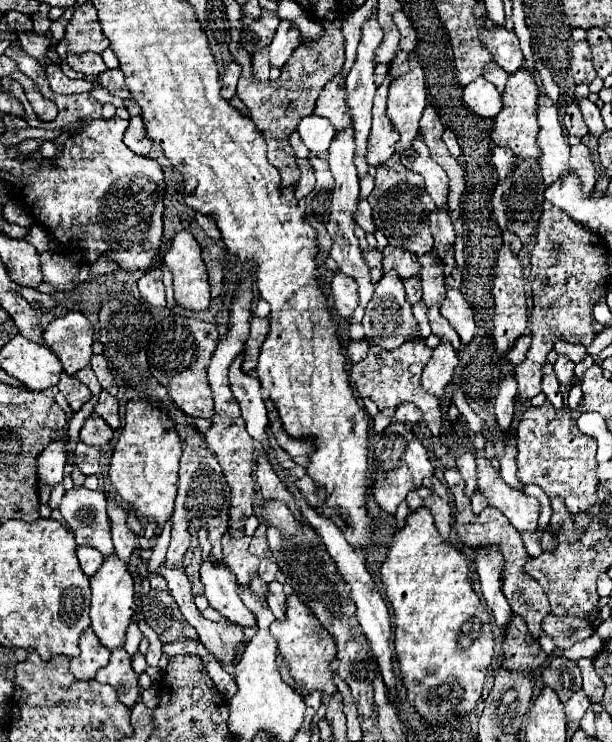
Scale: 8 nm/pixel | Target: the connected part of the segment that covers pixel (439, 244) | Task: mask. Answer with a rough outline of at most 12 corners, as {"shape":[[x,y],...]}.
{"shape":[[434,210],[430,232],[442,262],[454,244],[454,228],[446,210]]}

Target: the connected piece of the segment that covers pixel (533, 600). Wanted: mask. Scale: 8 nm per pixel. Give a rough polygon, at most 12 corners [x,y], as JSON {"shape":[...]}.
{"shape":[[456,468],[444,480],[456,534],[504,558],[502,594],[532,638],[544,634],[548,598],[524,572],[530,554],[496,508],[472,512]]}

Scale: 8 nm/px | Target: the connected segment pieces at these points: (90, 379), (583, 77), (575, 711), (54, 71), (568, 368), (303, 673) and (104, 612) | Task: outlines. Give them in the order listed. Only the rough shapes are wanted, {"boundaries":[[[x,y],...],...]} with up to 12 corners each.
{"boundaries":[[[90,366],[76,372],[80,382],[90,388],[92,394],[100,394],[100,384]],[[588,42],[572,46],[570,68],[576,84],[592,82]],[[582,690],[564,706],[568,722],[578,724],[590,706]],[[60,66],[46,68],[50,88],[56,94],[90,92],[88,80],[68,80]],[[558,356],[554,372],[558,382],[572,386],[574,364],[566,356]],[[296,594],[270,634],[294,692],[336,692],[336,644]],[[118,556],[90,578],[92,630],[106,648],[126,640],[134,580]]]}

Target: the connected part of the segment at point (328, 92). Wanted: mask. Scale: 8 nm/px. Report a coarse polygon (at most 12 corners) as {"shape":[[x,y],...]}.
{"shape":[[340,76],[320,92],[314,116],[328,118],[336,134],[352,124]]}

